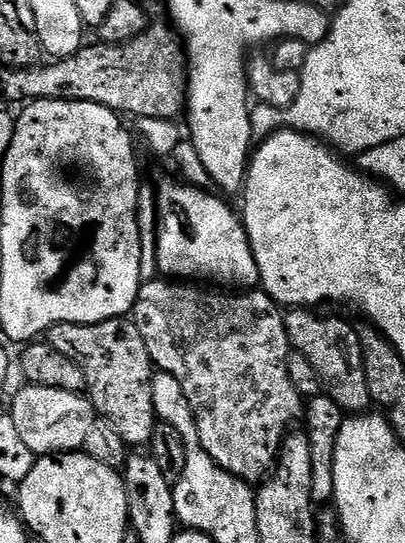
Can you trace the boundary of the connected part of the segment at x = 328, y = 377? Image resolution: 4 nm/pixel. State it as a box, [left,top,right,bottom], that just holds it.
[285,307,371,414]

